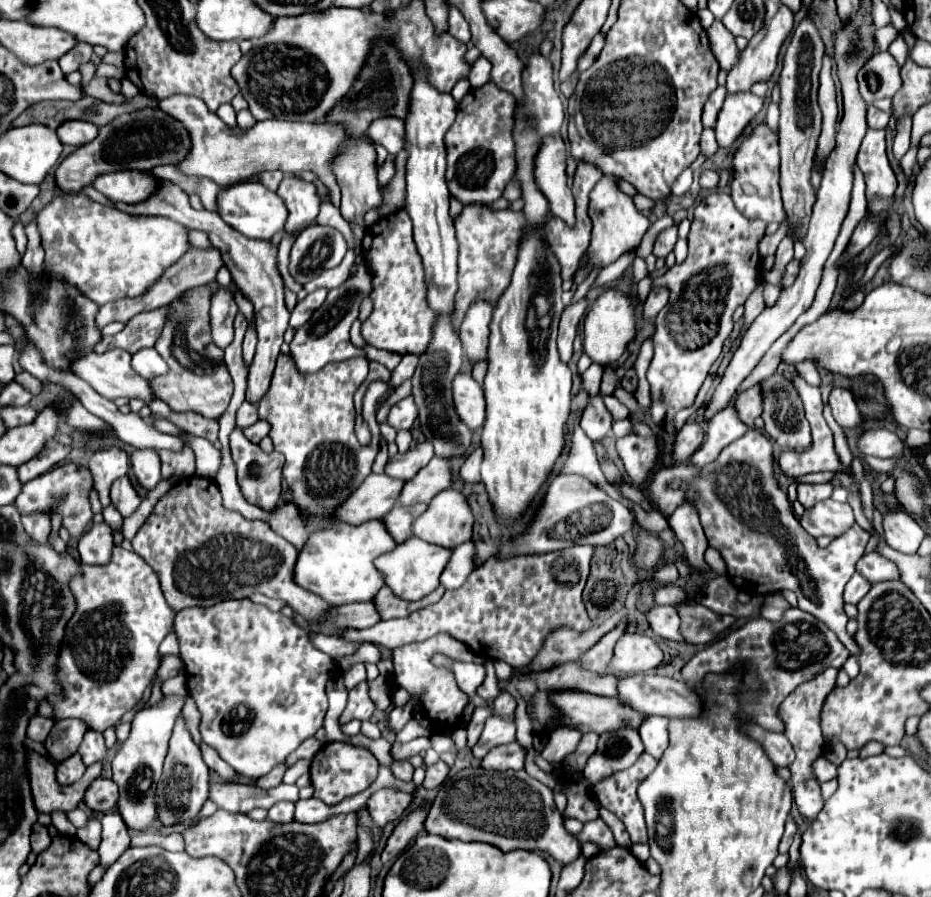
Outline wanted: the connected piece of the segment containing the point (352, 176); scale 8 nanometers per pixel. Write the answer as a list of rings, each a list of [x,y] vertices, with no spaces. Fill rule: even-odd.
[[[353,139],[341,153],[331,161],[331,169],[335,173],[337,185],[341,187],[341,215],[347,221],[357,221],[363,225],[365,209],[373,205],[381,205],[381,193],[377,185],[377,151],[373,141],[369,139]]]

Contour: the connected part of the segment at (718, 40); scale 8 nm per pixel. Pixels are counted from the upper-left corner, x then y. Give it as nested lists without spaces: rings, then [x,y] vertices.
[[[713,21],[713,25],[707,29],[707,33],[711,33],[711,49],[715,59],[719,61],[721,69],[729,71],[735,63],[737,63],[737,45],[735,45],[735,37],[725,29],[725,25],[721,21]]]

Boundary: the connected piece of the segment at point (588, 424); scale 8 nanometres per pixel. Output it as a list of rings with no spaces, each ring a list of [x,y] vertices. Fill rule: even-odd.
[[[589,397],[589,403],[581,417],[581,427],[591,441],[603,441],[611,433],[611,413],[603,405],[601,397]]]

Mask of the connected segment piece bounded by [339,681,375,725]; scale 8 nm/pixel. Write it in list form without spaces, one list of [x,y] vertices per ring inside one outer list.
[[[367,681],[359,683],[355,689],[349,691],[349,703],[345,707],[345,711],[339,717],[339,725],[345,725],[351,719],[359,719],[359,721],[369,721],[373,715],[375,707],[367,695]]]

